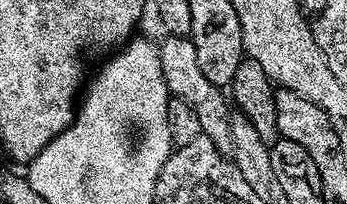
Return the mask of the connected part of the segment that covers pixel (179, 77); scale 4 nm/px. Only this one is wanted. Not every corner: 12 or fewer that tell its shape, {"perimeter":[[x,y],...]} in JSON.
{"perimeter":[[189,37],[164,38],[157,54],[170,94],[199,118],[217,149],[233,144],[230,102],[199,71]]}

